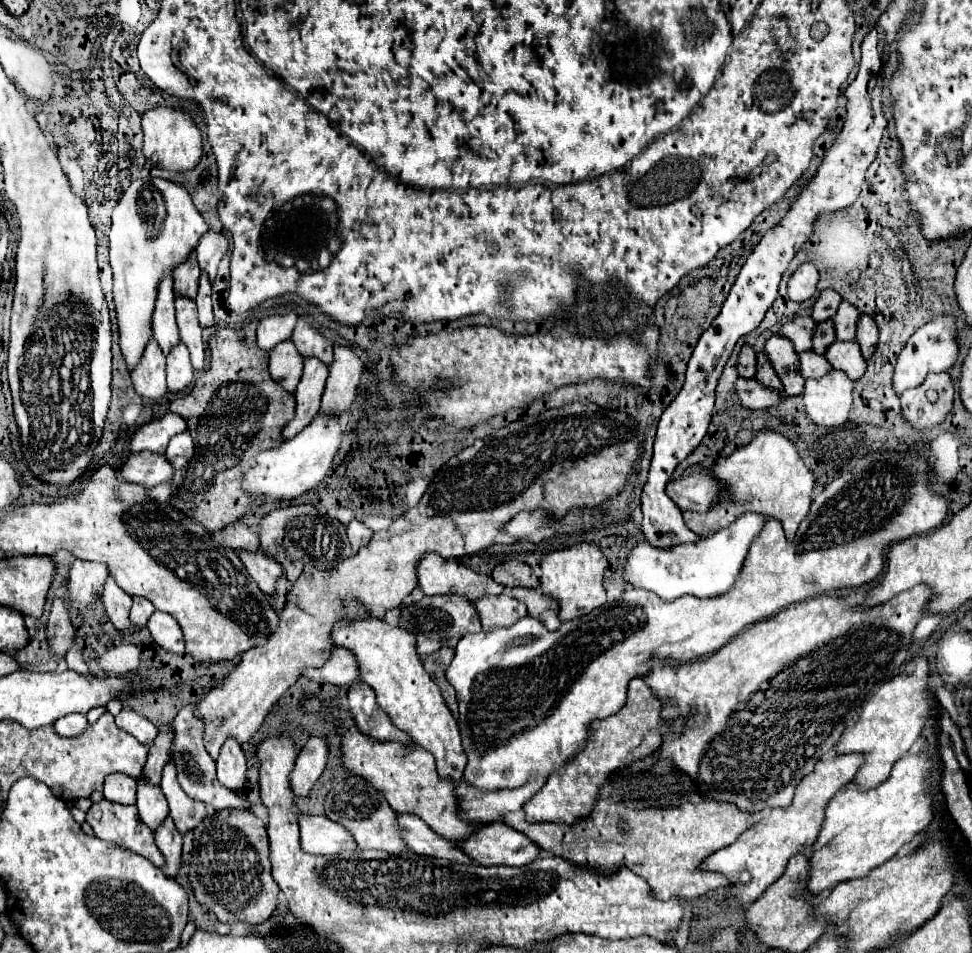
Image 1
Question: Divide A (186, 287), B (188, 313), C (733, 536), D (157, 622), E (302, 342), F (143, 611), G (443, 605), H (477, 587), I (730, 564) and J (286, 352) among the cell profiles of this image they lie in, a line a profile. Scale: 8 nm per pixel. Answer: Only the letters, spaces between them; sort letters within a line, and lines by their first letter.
A
B
C I
D
E
F
G
H
J

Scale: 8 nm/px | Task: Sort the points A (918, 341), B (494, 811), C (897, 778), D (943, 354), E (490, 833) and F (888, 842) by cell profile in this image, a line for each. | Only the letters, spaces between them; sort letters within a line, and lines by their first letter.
A D
B
C F
E

